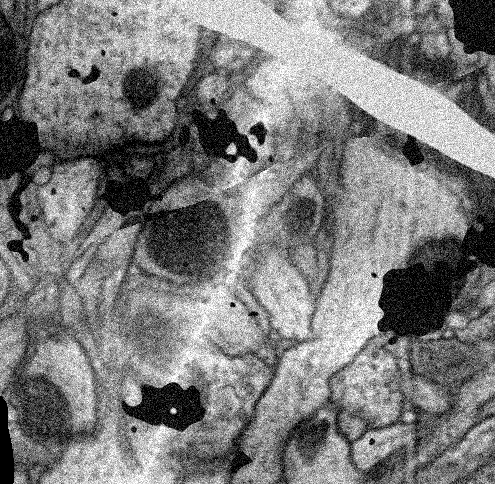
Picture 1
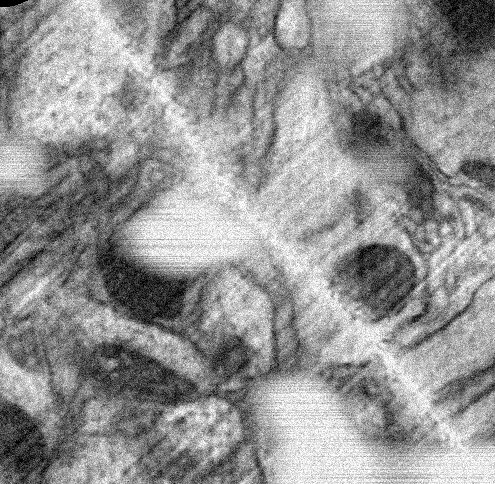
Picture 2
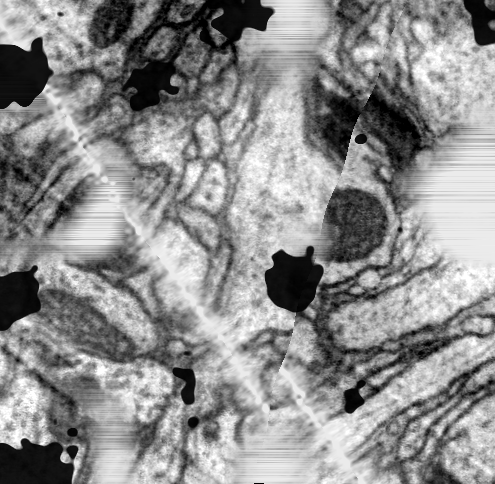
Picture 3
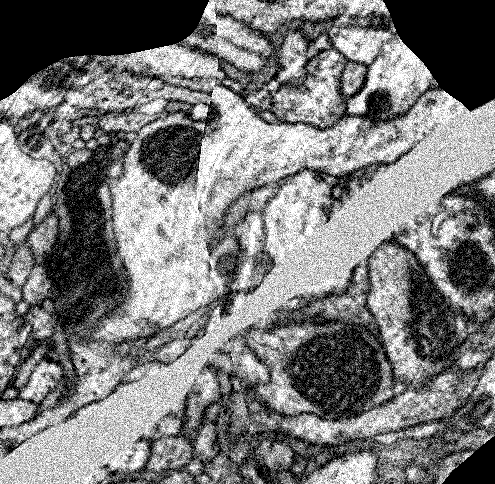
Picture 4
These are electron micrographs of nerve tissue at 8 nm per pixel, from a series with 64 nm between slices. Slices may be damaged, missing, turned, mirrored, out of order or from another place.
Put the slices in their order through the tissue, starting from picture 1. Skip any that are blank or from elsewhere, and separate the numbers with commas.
1, 4, 3, 2

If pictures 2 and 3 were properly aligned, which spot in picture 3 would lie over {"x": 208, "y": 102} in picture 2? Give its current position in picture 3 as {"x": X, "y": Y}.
{"x": 198, "y": 66}

